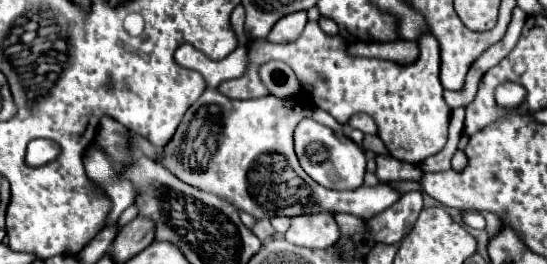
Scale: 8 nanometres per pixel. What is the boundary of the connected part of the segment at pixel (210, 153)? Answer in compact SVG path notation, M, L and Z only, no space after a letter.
M208 89L186 111L172 141L162 149L160 163L184 183L214 193L256 219L272 219L278 215L294 217L318 211L352 213L362 219L372 219L400 199L402 193L384 183L374 187L362 185L352 191L332 191L312 181L296 159L292 137L298 121L306 117L344 135L344 125L316 105L282 101L272 95L234 101L216 89Z

